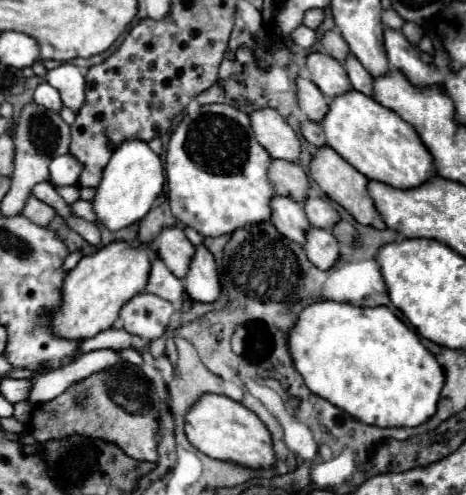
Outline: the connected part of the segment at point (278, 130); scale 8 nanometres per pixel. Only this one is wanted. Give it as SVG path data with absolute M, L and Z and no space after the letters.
M257 109L249 113L249 119L257 141L271 157L293 163L299 161L299 137L275 109Z

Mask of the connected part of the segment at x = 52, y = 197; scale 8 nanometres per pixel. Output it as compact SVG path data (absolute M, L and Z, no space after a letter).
M43 181L43 183L37 183L35 187L33 187L33 195L37 197L37 199L41 199L43 203L47 203L47 205L51 205L61 217L69 217L71 215L71 211L69 211L69 205L57 195L57 191L55 191L55 187L51 185L51 183L47 183L47 181Z

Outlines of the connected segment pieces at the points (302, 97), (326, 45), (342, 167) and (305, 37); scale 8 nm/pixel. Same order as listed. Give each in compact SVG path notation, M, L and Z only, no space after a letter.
M297 77L297 105L301 113L311 121L321 121L329 109L325 95L305 77Z
M335 29L325 31L323 37L319 37L319 43L321 43L321 47L323 47L331 57L335 57L337 61L343 61L343 59L349 55L349 47L347 47L345 39L343 39L341 33L335 31Z
M329 145L317 149L317 153L313 155L313 159L309 163L309 169L311 169L311 177L319 185L319 189L329 199L333 199L343 209L347 209L355 217L355 221L359 221L361 225L371 225L371 227L377 227L377 229L385 229L385 223L379 217L379 213L375 211L375 205L373 205L369 193L367 193L367 177L363 173L359 173L353 165L349 165L337 151L333 151Z
M299 25L299 27L293 31L293 37L291 37L291 41L293 41L295 45L303 47L303 49L311 49L311 45L315 43L315 39L317 39L315 31L309 29L309 27L305 27L305 25Z

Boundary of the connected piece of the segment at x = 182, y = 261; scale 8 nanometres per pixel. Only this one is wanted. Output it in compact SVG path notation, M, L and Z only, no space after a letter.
M181 225L163 227L153 241L153 249L157 251L159 259L163 259L163 263L175 277L179 277L179 279L185 277L191 257L195 253L195 247L185 237Z

